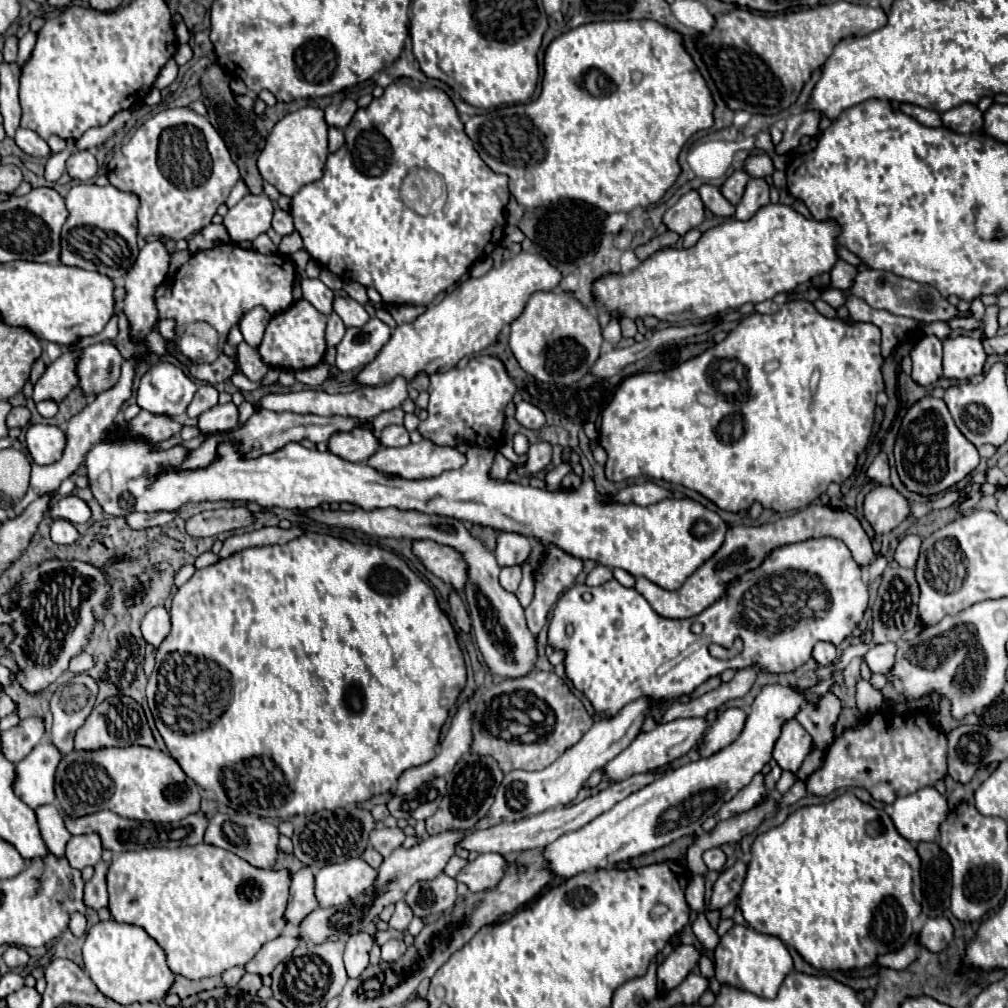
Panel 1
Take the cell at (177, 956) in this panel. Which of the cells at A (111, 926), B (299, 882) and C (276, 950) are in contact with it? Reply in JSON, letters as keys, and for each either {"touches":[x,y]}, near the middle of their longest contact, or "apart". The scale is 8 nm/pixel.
{"A":{"touches":[152,939]},"B":{"touches":[287,903]},"C":{"touches":[262,946]}}

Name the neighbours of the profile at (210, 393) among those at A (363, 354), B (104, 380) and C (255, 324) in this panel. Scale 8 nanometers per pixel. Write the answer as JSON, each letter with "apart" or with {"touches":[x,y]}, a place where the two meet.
{"A":"apart","B":"apart","C":"apart"}

